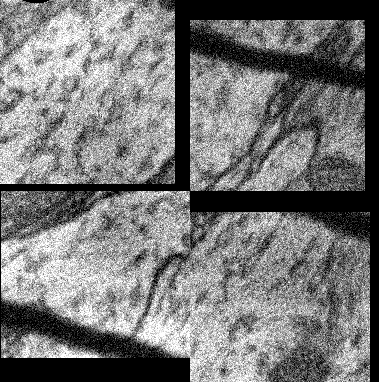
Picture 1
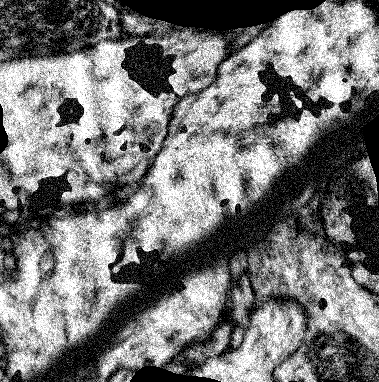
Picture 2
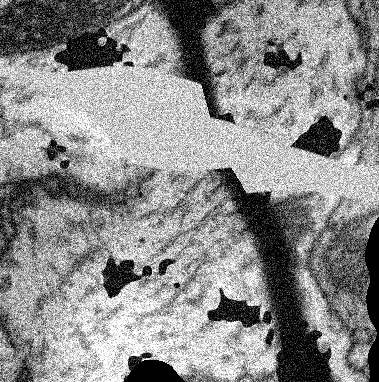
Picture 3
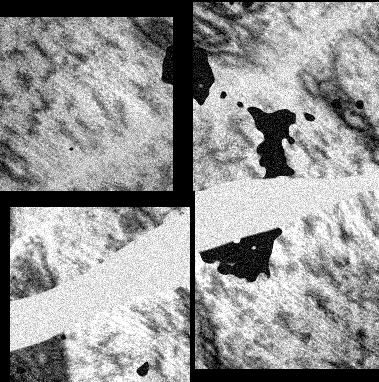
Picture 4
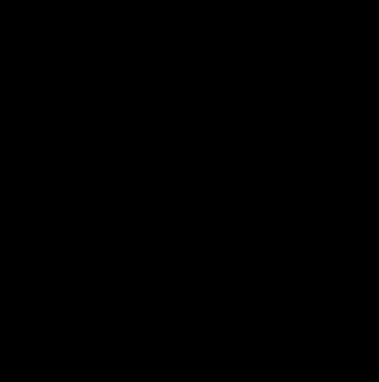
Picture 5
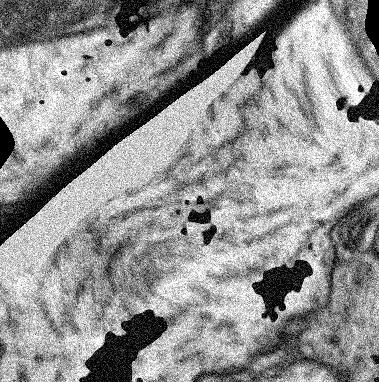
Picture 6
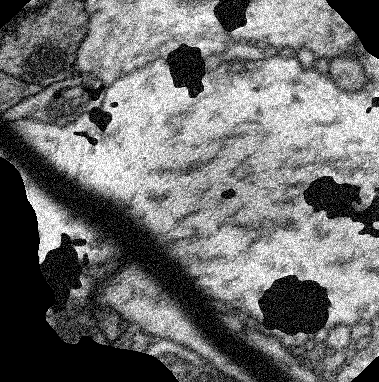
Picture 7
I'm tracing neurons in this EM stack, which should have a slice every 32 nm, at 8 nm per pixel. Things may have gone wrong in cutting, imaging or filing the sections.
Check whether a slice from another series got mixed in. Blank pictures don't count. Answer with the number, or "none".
none

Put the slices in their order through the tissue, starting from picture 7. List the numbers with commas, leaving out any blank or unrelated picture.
7, 3, 6, 4, 2, 1

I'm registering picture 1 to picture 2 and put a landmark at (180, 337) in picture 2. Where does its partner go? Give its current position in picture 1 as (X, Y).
(216, 173)

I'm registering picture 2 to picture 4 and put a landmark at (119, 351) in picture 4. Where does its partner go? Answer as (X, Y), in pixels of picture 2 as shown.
(51, 111)

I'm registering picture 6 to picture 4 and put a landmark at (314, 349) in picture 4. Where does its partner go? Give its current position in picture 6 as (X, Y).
(48, 273)

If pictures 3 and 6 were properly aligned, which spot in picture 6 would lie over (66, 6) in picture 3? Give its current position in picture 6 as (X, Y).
(24, 4)

